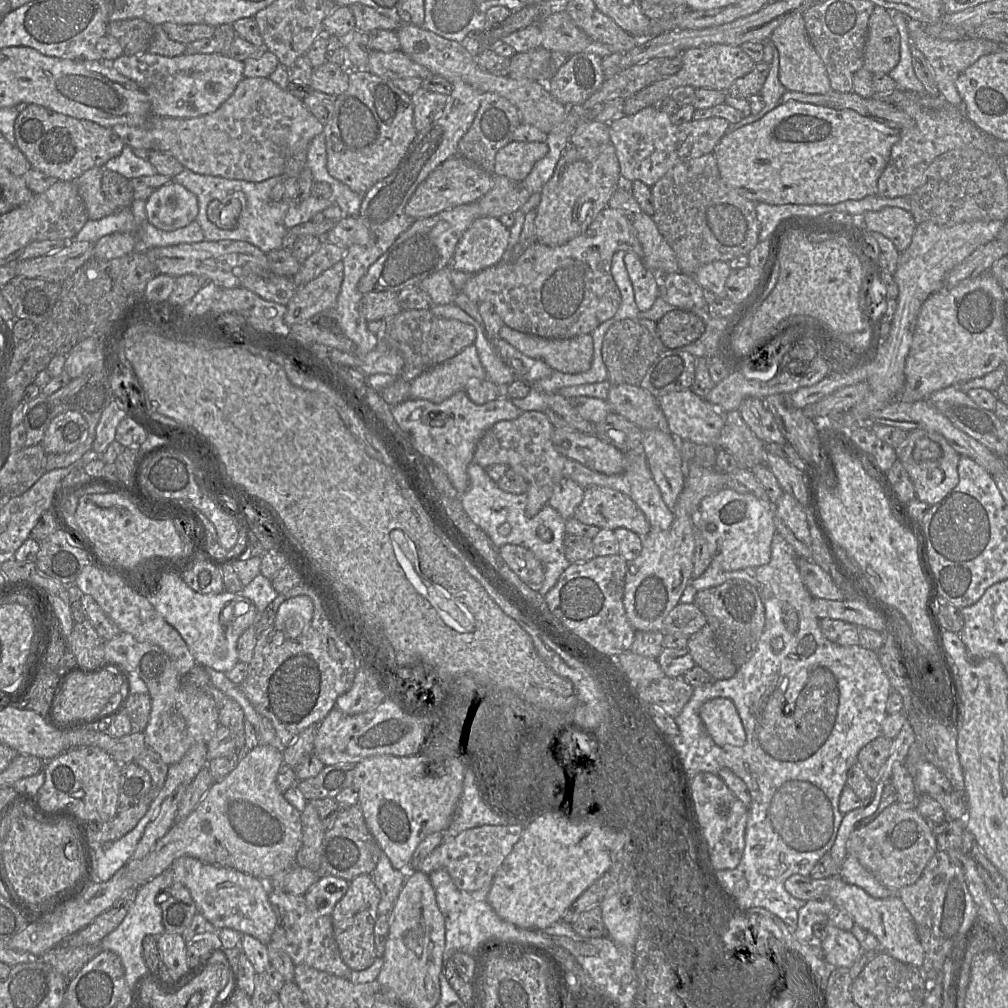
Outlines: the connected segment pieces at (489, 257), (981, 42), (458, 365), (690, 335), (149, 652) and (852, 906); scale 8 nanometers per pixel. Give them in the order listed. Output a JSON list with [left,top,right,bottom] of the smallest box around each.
[[450,216,510,273],[907,19,1001,106],[410,344,486,403],[657,310,705,349],[105,633,219,766],[784,874,924,967]]

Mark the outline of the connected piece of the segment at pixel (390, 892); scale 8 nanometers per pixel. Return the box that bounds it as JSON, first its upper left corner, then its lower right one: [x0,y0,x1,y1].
[371,851,407,915]

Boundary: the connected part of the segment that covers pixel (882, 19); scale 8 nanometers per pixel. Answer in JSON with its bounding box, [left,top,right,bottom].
[863,6,900,74]

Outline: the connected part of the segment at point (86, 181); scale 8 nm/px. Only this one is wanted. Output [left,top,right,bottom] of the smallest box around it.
[75,167,117,220]

